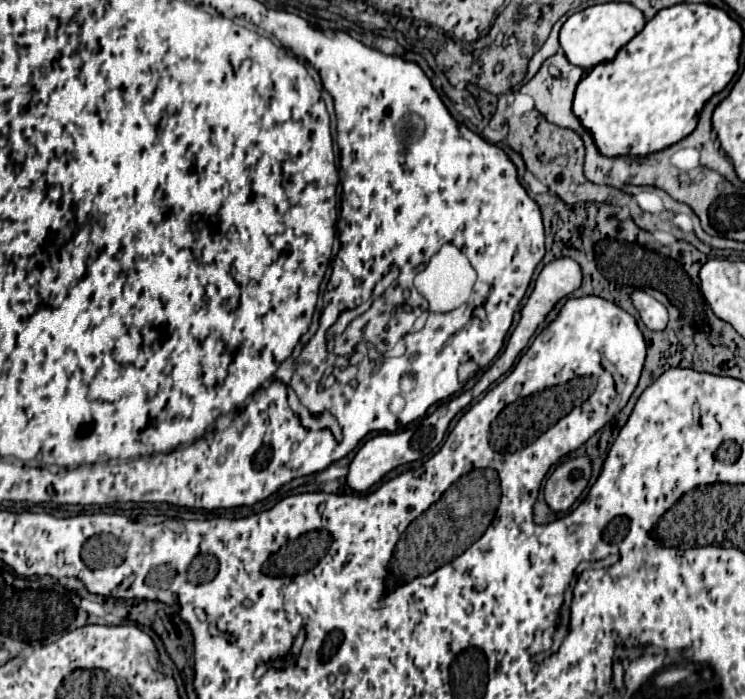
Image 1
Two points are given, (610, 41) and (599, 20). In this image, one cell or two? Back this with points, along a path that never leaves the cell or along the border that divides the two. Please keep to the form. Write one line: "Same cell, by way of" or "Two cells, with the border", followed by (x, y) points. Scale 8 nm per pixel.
Same cell, by way of (605, 31)

